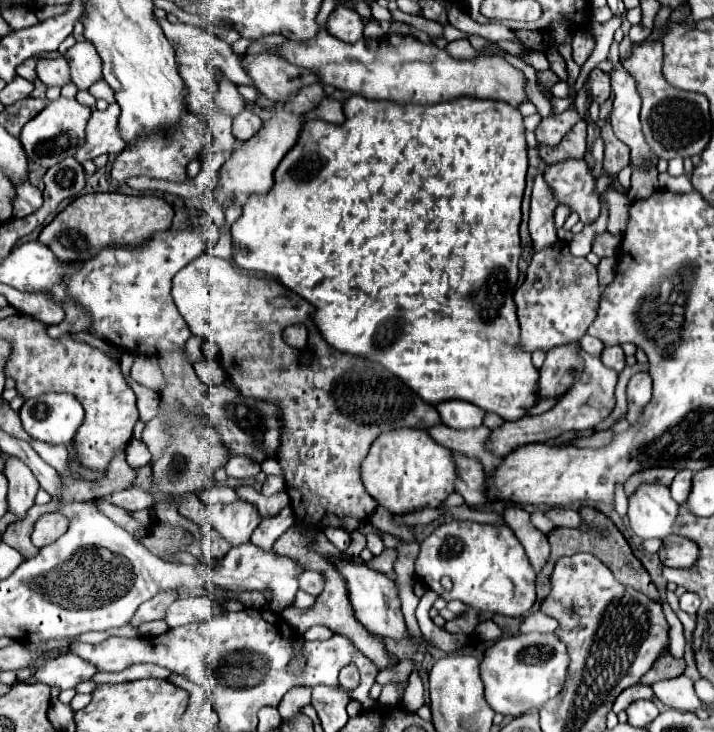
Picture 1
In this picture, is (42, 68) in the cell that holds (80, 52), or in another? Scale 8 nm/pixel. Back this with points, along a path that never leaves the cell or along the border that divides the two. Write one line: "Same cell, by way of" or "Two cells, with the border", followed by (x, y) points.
Two cells, with the border (64, 57), (69, 62), (70, 65), (72, 82)

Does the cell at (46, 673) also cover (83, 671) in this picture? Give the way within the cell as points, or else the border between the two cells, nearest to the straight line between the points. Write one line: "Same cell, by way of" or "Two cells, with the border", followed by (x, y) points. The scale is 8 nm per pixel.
Same cell, by way of (64, 670)

